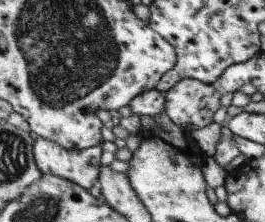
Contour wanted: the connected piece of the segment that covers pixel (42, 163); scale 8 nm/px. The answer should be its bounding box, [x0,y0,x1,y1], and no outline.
[31,137,101,190]

